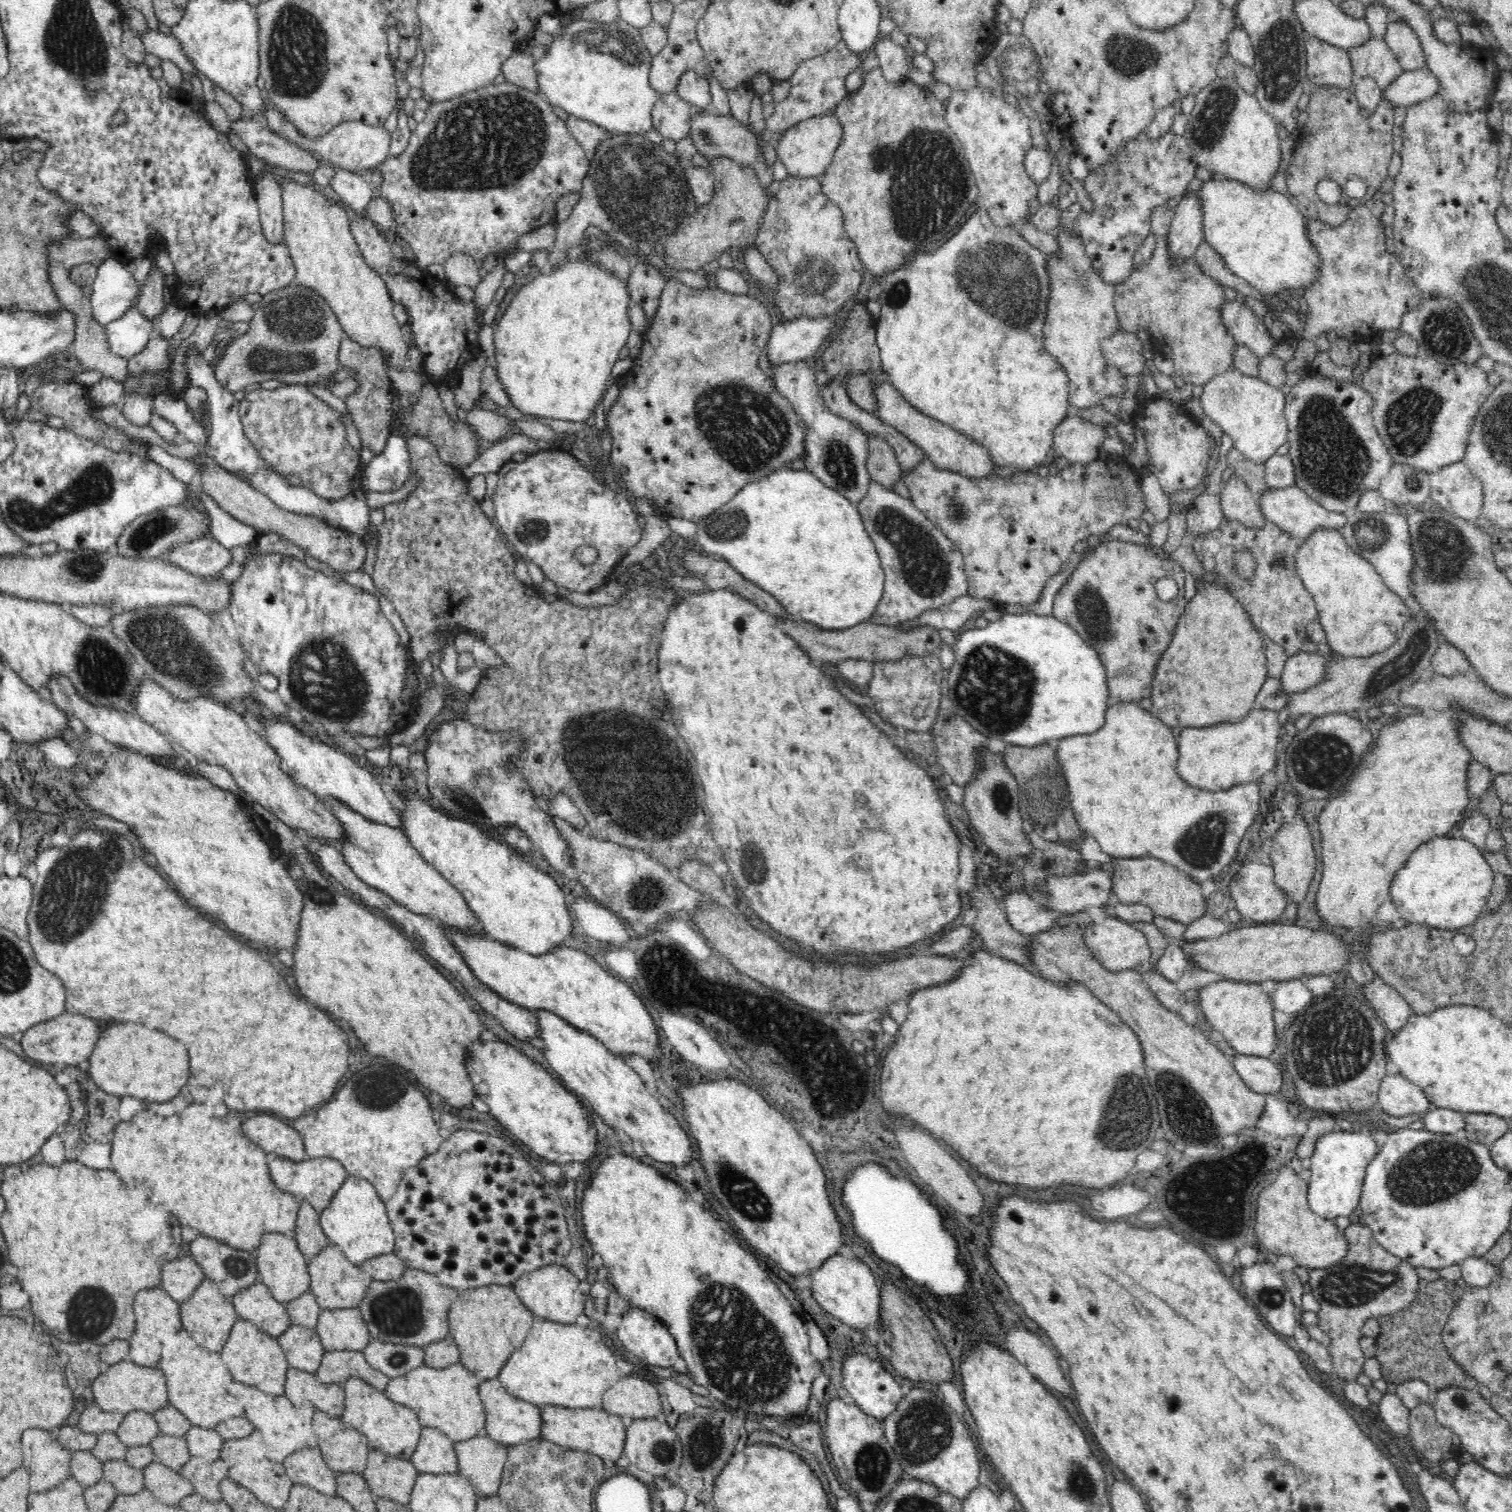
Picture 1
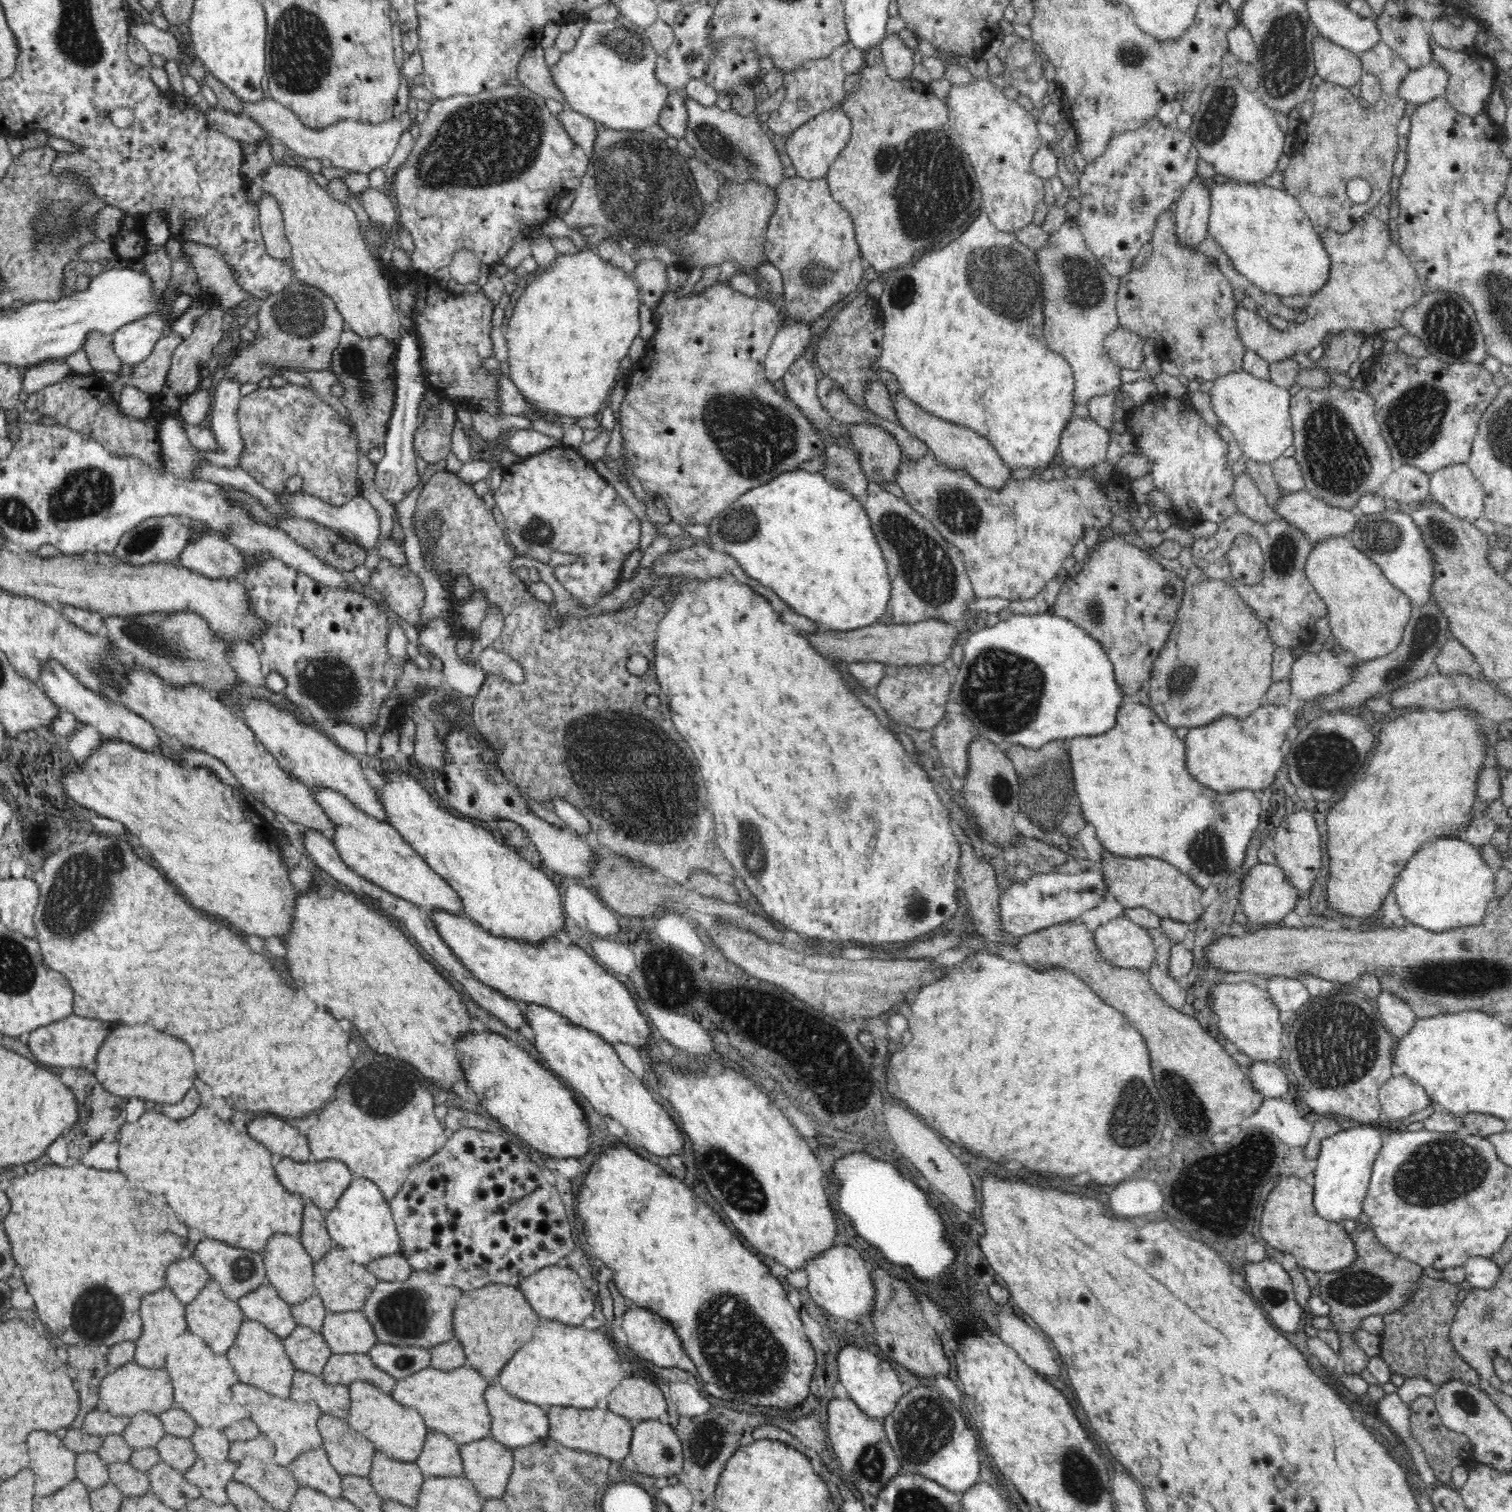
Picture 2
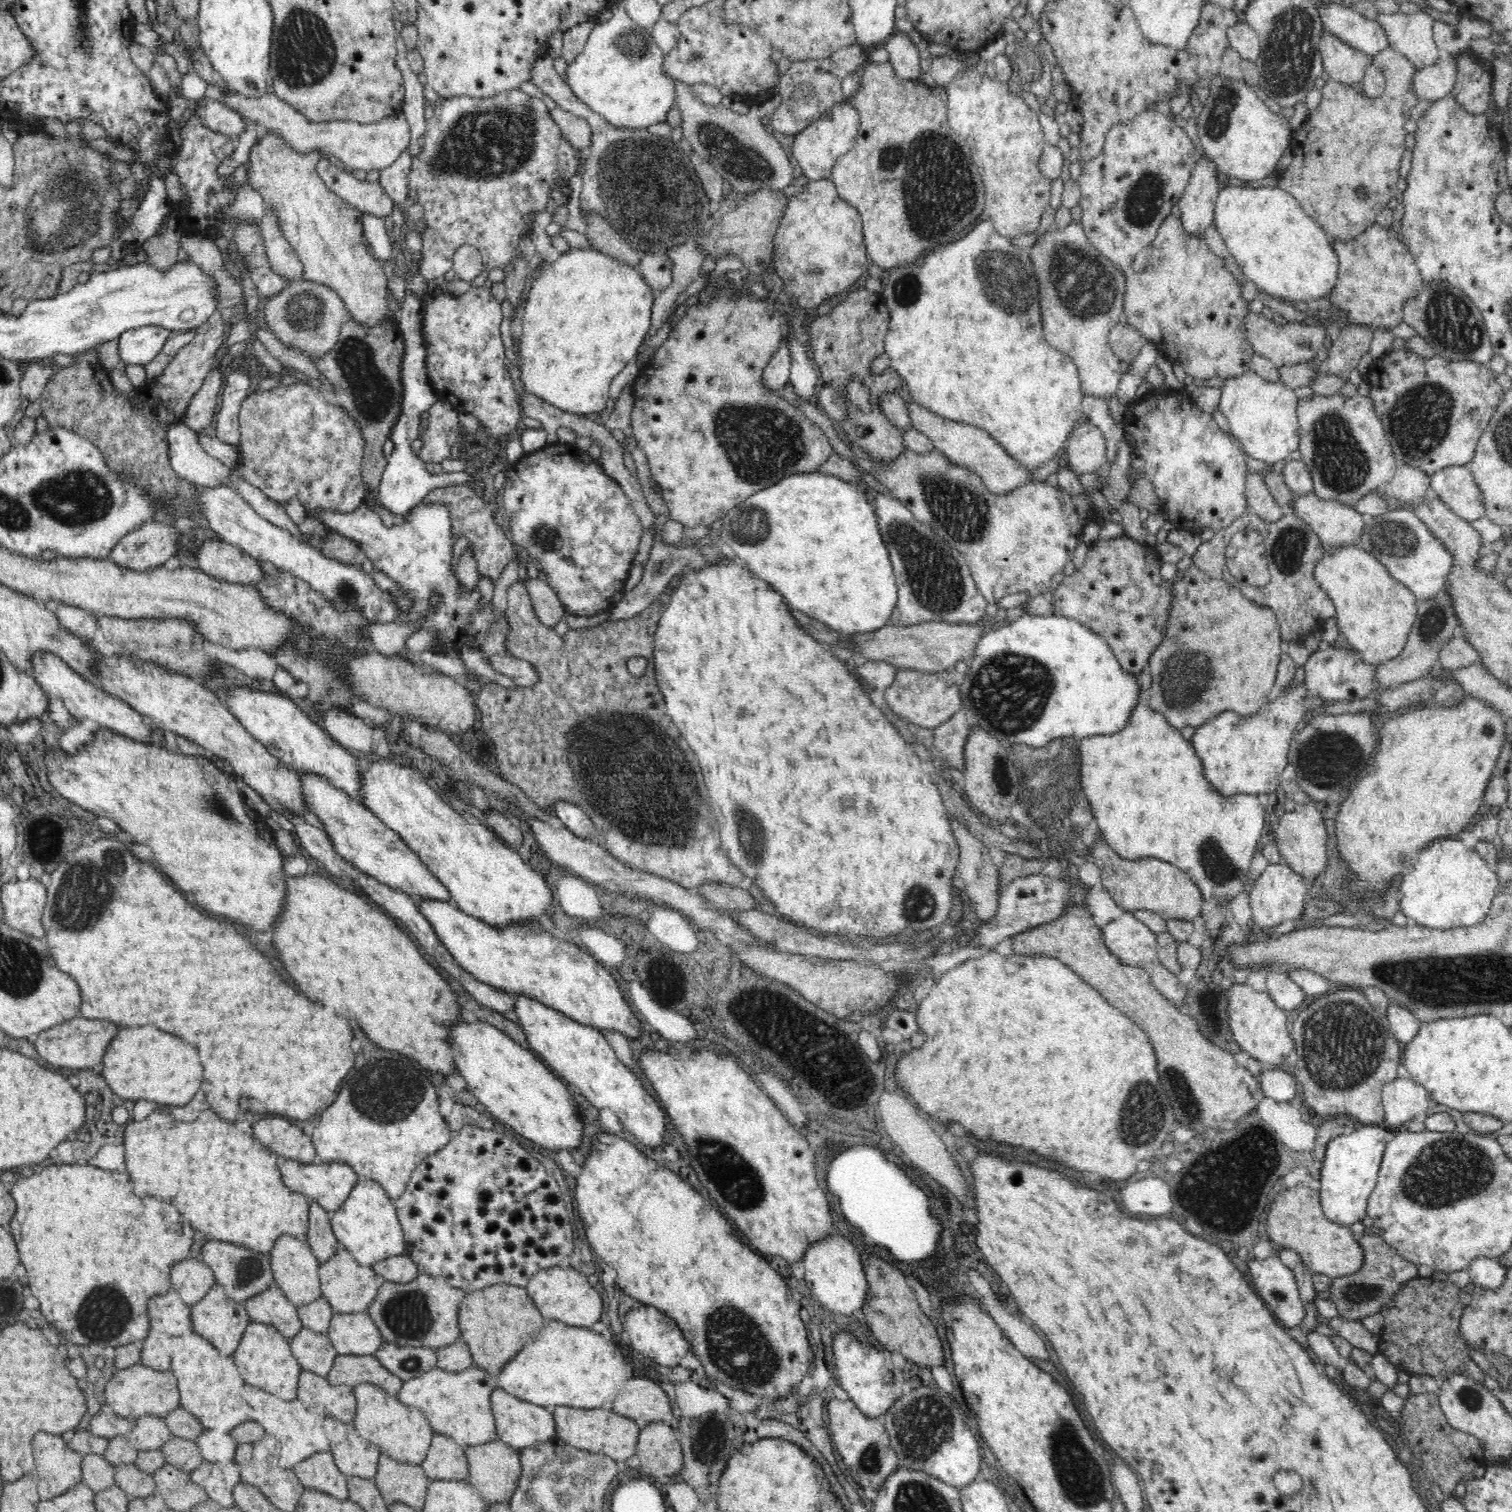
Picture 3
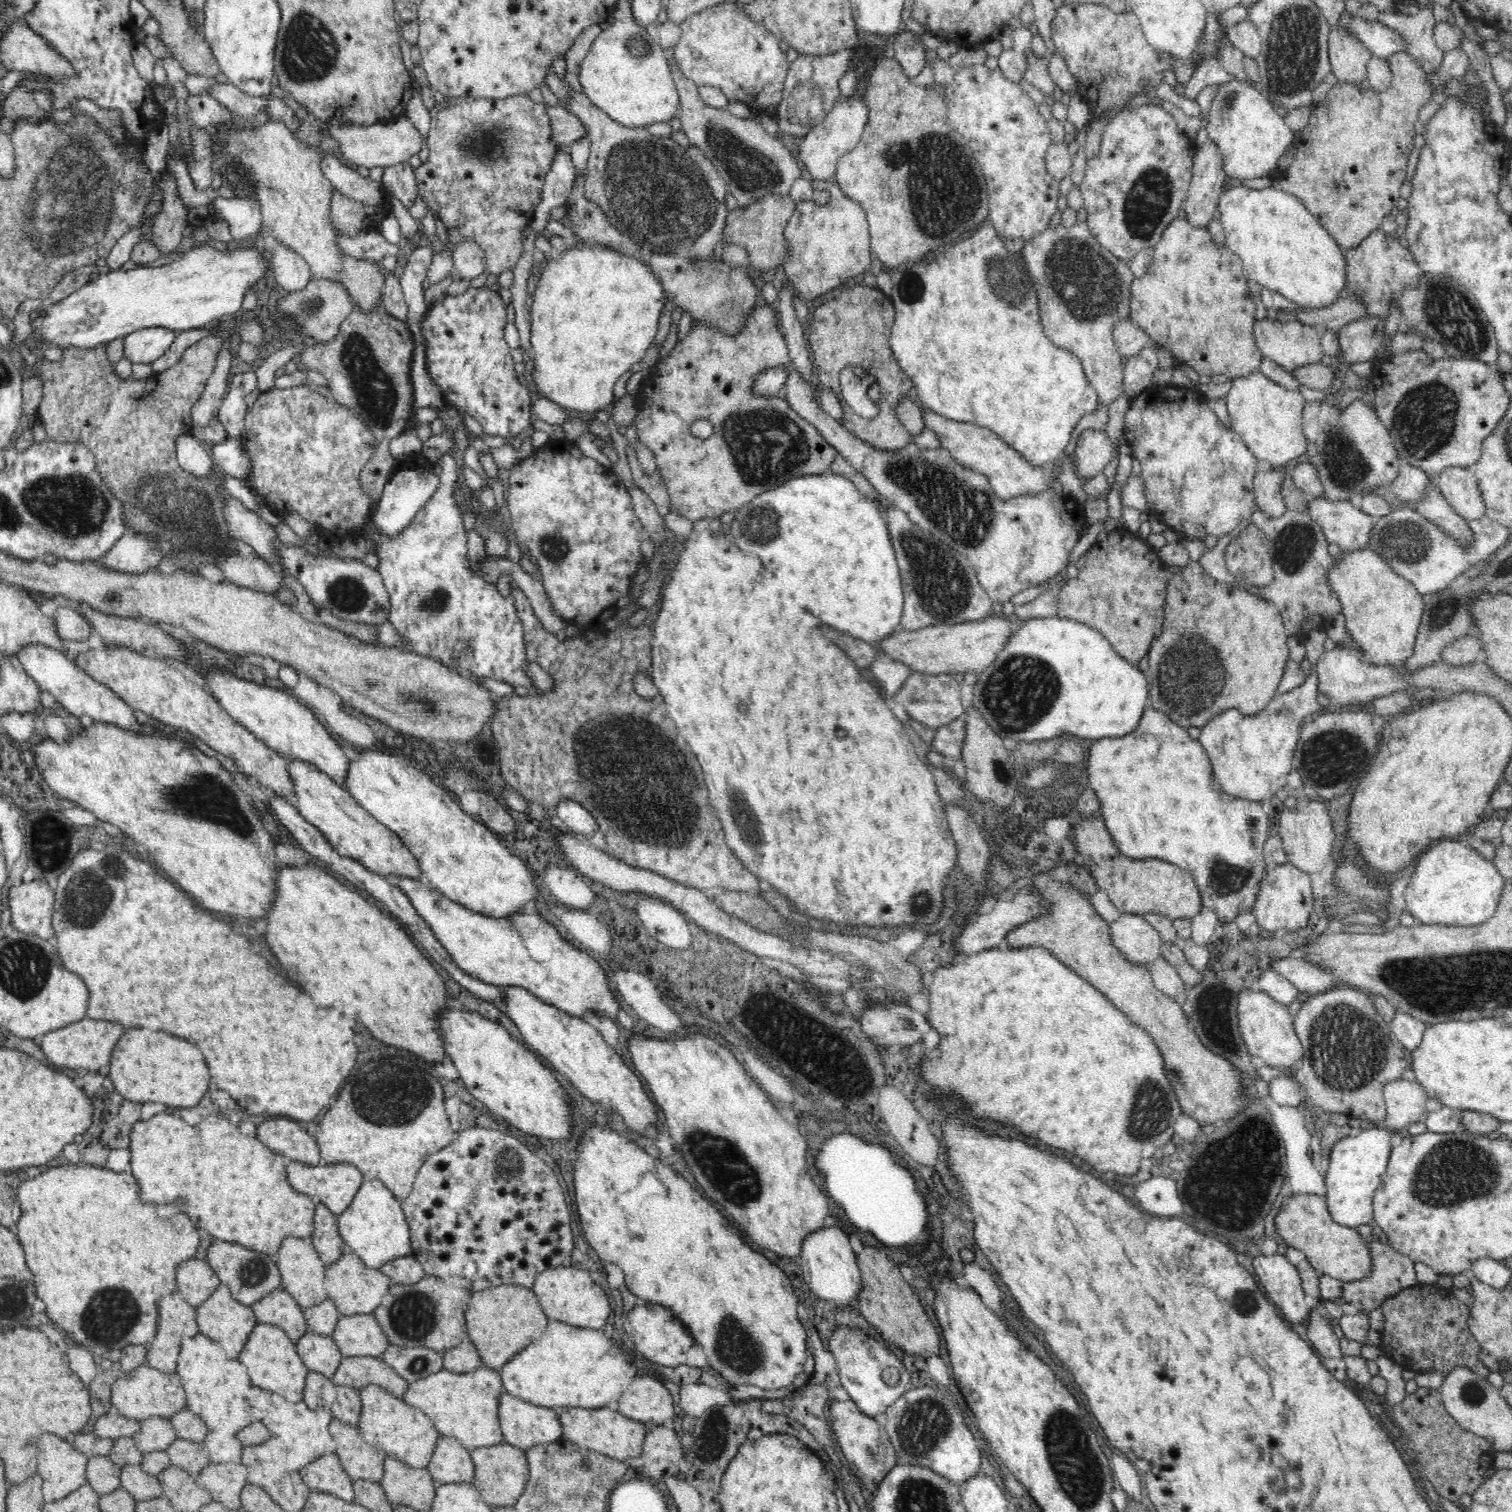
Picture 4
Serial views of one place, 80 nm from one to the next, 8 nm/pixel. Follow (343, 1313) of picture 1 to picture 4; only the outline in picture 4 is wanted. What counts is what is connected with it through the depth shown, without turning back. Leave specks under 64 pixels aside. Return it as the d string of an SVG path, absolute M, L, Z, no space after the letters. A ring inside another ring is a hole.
M374 1314L341 1315L332 1337L343 1357L380 1357L391 1345Z

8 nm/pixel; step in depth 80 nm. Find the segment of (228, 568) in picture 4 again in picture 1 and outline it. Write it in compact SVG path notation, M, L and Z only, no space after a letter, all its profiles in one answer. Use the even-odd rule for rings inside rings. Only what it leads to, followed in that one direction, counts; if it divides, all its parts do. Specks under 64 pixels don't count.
M208 536L178 544L170 550L167 561L203 578L217 578L224 568L233 565L230 549Z

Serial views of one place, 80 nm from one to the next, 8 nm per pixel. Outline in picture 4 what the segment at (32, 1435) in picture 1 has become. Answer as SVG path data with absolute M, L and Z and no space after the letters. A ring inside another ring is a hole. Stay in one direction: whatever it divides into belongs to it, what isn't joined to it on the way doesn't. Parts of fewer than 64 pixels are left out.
M44 1434L37 1440L37 1478L41 1480L42 1496L45 1502L56 1502L70 1492L87 1484L86 1464L87 1455L76 1451L76 1449L59 1436L54 1434Z

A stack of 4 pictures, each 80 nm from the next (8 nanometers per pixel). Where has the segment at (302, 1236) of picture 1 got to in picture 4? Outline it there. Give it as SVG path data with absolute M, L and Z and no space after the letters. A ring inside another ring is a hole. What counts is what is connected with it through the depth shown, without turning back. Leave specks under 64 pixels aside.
M320 1202L315 1203L314 1214L314 1232L310 1240L322 1261L326 1265L334 1264L340 1260L346 1245L338 1232L338 1217Z

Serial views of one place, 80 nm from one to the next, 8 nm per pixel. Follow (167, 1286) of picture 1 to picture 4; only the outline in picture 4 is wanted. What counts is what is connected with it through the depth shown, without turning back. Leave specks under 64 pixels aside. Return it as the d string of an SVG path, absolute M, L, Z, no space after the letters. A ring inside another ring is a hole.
M189 1259L176 1266L176 1286L184 1300L198 1307L218 1288L220 1279L207 1260Z

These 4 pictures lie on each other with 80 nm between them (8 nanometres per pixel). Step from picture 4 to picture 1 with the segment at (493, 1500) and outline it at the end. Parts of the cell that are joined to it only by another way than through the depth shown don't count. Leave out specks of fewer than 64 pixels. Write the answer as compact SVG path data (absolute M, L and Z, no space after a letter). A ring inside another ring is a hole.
M488 1434L474 1436L454 1444L458 1459L458 1472L464 1475L479 1495L498 1495L502 1472L508 1458L506 1445L501 1445Z

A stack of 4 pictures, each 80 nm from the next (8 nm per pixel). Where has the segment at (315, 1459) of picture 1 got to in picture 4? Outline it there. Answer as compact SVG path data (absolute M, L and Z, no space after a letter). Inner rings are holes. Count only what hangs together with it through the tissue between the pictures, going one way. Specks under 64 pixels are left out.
M336 1453L326 1454L308 1462L299 1473L311 1491L328 1493L354 1503L353 1480L342 1467Z

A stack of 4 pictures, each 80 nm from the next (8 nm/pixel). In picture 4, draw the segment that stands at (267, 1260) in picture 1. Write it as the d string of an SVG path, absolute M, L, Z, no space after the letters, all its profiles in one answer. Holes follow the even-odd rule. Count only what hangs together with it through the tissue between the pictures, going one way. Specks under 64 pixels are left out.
M288 1236L282 1240L282 1246L274 1257L280 1277L282 1277L282 1285L294 1297L298 1305L309 1308L328 1298L328 1291L324 1287L326 1264L316 1252L310 1239Z

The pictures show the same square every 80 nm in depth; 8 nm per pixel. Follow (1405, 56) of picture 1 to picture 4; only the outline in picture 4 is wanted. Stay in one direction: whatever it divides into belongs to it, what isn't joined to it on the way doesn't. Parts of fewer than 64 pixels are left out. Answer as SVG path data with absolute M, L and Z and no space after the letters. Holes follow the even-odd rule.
M1430 4L1414 15L1379 12L1376 20L1392 27L1392 30L1404 37L1406 53L1412 55L1426 73L1438 71L1444 52L1432 37L1432 28L1437 20Z

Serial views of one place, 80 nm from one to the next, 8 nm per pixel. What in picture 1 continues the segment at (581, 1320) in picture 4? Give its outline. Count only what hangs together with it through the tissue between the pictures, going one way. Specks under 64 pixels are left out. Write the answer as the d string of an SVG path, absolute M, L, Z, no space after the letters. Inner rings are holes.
M559 1263L522 1274L522 1277L513 1283L512 1288L534 1316L538 1315L554 1322L574 1324L586 1306L586 1294L578 1289L578 1284L580 1279Z

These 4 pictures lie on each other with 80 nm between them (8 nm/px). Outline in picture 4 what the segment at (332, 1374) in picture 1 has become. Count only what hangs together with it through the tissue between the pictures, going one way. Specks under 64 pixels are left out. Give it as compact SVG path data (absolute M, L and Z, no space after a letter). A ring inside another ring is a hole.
M344 1357L331 1380L336 1385L357 1389L376 1385L399 1399L404 1398L409 1387L409 1382L380 1357Z

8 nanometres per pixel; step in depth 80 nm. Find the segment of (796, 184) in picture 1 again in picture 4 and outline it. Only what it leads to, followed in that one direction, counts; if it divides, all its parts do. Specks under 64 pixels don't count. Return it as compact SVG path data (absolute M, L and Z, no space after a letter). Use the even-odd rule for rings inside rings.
M813 179L813 190L828 191L830 201L818 204L814 200L802 200L794 206L794 212L784 228L789 260L783 263L787 282L792 284L802 300L814 300L817 296L831 293L848 278L865 274L871 266L870 231L866 213L860 203L842 192L835 180Z

